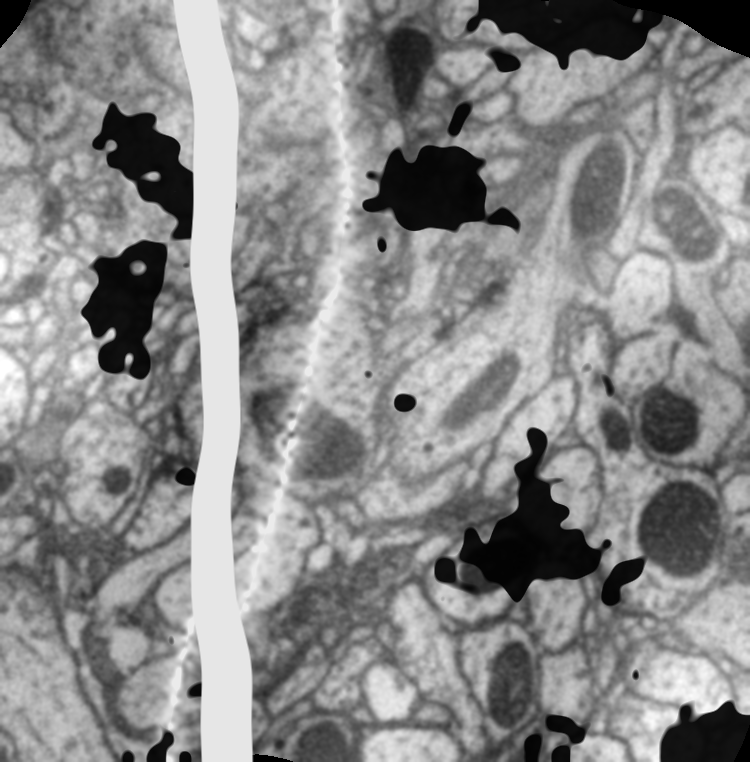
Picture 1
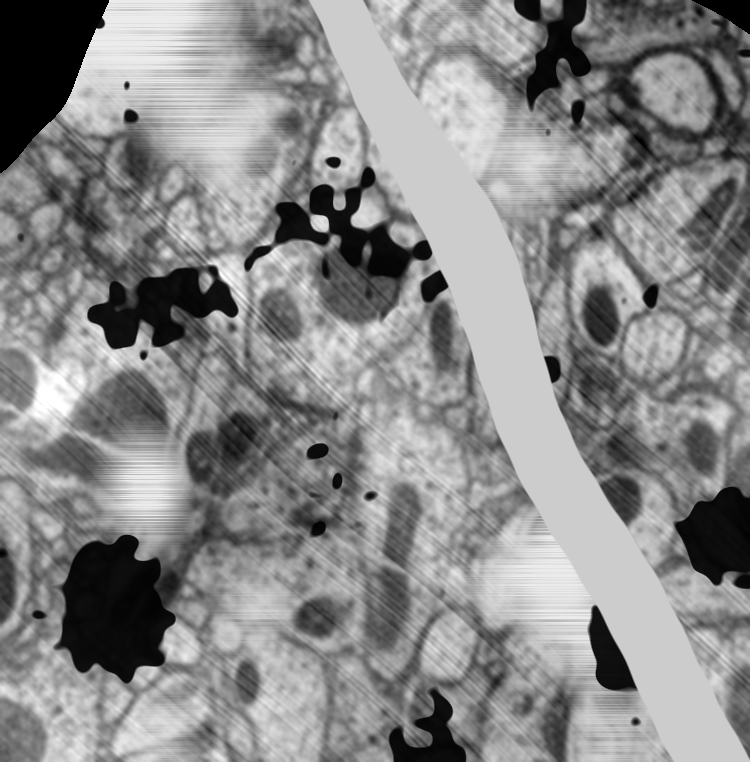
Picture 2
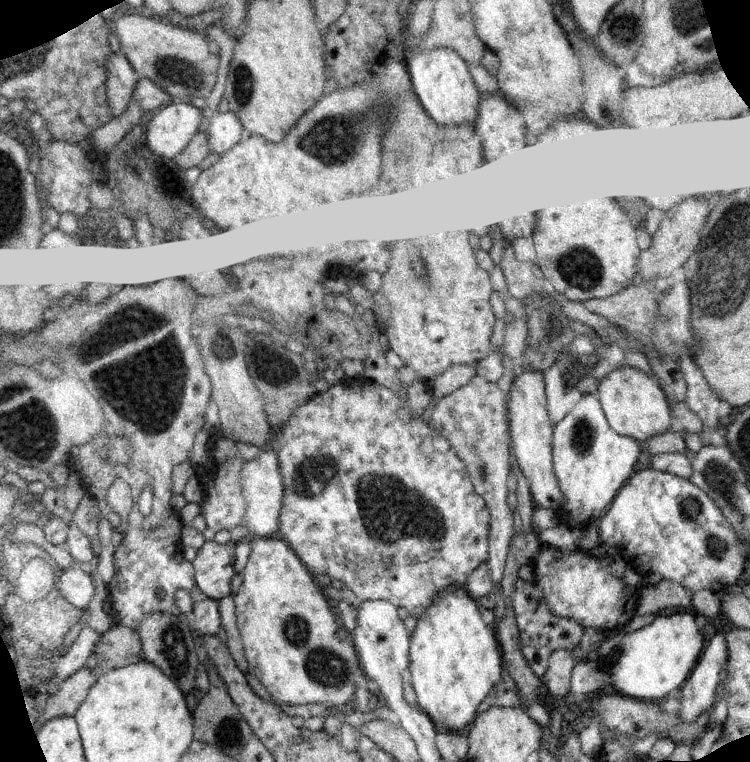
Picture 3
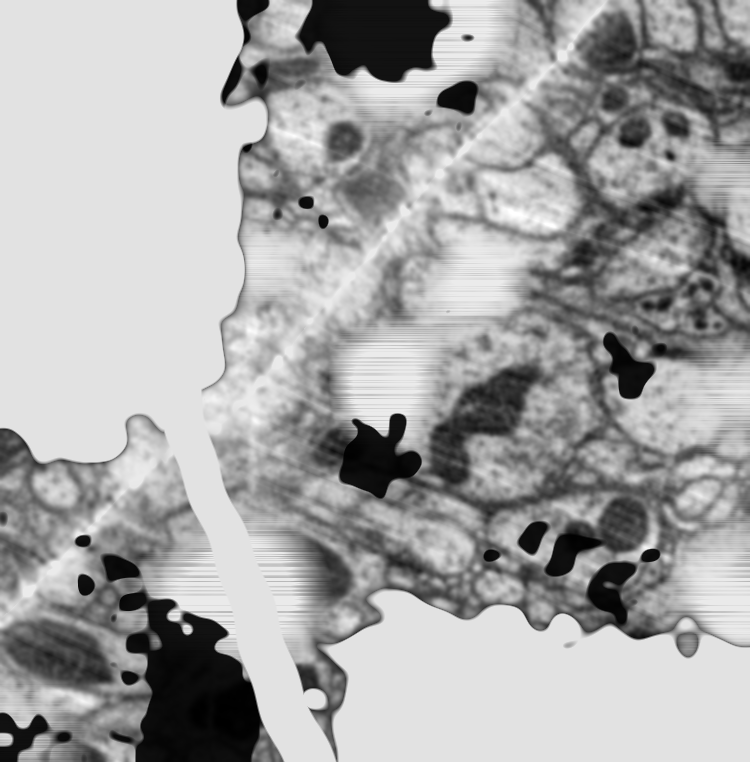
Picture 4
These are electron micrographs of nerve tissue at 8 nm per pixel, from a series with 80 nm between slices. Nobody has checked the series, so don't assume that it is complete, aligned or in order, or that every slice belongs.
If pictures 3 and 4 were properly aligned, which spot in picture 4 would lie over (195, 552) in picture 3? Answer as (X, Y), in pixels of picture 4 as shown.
(475, 596)

